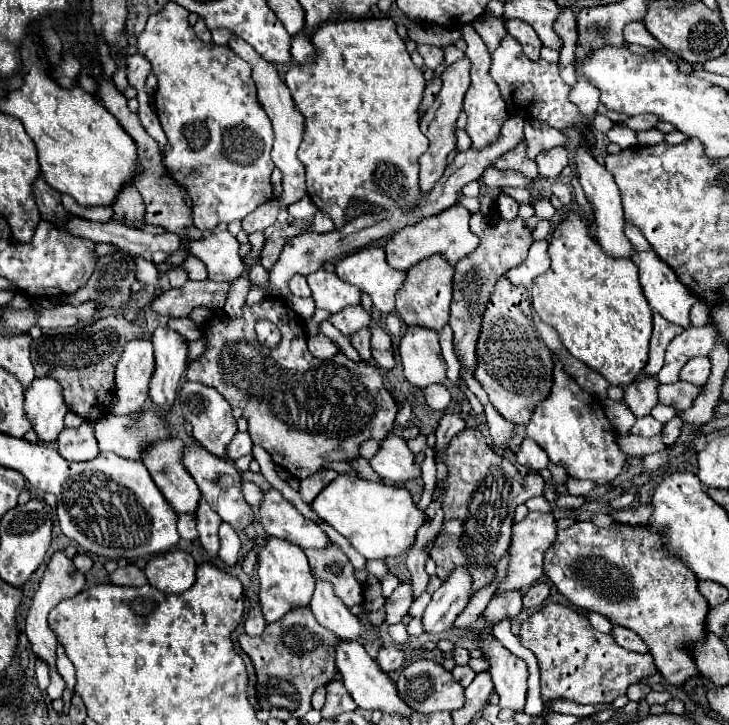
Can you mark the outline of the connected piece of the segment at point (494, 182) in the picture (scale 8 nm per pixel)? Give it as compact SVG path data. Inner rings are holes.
M487 168L481 176L481 182L489 188L503 188L503 186L529 186L533 180L523 180L523 176L519 176L519 172L511 172L511 170L497 170L497 168Z

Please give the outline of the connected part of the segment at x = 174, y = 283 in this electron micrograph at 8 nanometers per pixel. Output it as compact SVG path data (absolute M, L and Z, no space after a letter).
M173 266L173 268L169 270L167 278L169 278L171 288L181 288L181 286L187 282L187 274L181 270L181 266Z

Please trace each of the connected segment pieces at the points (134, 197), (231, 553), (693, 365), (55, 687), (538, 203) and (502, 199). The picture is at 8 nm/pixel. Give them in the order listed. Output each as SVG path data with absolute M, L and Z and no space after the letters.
M125 184L115 202L111 204L111 208L115 210L117 216L125 216L131 224L137 224L137 222L143 222L143 216L145 216L145 204L139 196L139 192L135 192L133 184Z
M227 524L225 530L221 528L219 530L219 538L221 538L221 550L219 550L219 558L227 564L227 566L233 566L239 562L239 536L235 534L235 530Z
M691 358L681 370L679 370L679 380L687 380L695 386L703 386L709 378L709 358Z
M49 670L49 678L51 678L51 682L47 686L47 696L51 700L57 700L57 698L61 698L61 694L65 690L65 682L57 670Z
M539 196L539 198L535 200L533 208L535 208L535 216L539 216L541 220L551 220L553 214L555 214L555 208L553 208L551 202L549 202L547 198L543 198L543 196Z
M501 194L499 198L497 198L497 210L499 210L499 216L503 218L503 220L513 220L513 218L517 218L517 208L519 208L519 204L513 200L513 198L509 198L509 196L505 196L505 194Z

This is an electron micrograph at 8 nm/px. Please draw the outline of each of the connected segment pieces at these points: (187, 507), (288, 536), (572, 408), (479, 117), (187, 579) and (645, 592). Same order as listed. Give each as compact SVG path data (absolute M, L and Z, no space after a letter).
M167 438L167 440L159 440L155 444L149 444L143 450L143 464L149 470L153 482L161 490L161 494L167 498L167 502L171 504L171 508L177 514L183 514L183 512L193 514L195 512L199 498L201 498L201 492L199 492L193 476L183 466L183 442L179 438Z
M275 488L263 494L259 504L261 524L269 536L297 544L299 548L323 548L329 544L327 534L313 520L307 520L283 494Z
M553 354L553 386L551 394L539 402L533 410L529 424L525 426L525 436L535 440L549 456L551 462L563 466L573 478L595 480L599 486L609 484L627 462L615 442L615 430L601 410L601 402L587 394L563 368L557 354Z
M465 24L461 28L461 36L465 38L467 42L467 50L465 50L465 56L471 60L471 86L465 94L465 100L463 100L463 110L467 114L467 134L471 136L473 140L473 148L485 148L487 144L491 144L497 136L499 136L499 130L503 126L503 120L509 118L507 114L507 106L503 104L503 98L499 96L499 88L497 84L491 80L489 76L489 66L491 66L491 54L487 50L487 46L483 44L481 36L473 30L471 24Z
M171 550L151 558L143 572L153 588L165 594L181 594L195 584L195 570L193 556L183 550Z
M575 522L565 530L557 530L555 542L545 552L543 570L571 604L599 612L611 622L643 636L649 654L653 656L655 668L667 682L681 686L687 678L697 674L695 664L691 664L691 654L683 648L683 644L687 644L689 640L703 640L709 604L697 590L695 574L689 572L683 562L667 554L659 532L653 532L649 526L621 524L615 530L605 530L597 528L593 522Z

